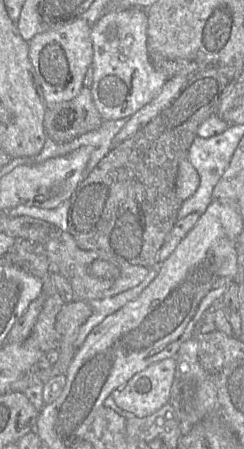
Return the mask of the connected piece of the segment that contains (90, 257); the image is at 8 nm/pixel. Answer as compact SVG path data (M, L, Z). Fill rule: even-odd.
M55 227L52 237L44 244L52 265L71 283L73 301L89 302L112 297L136 287L149 273L150 268L132 265L104 251L83 250L78 247L69 231Z

